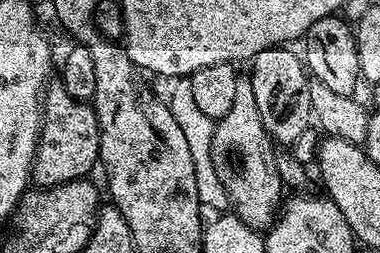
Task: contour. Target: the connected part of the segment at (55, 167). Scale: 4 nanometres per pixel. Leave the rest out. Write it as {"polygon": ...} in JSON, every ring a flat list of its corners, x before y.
{"polygon":[[62,84,48,85,43,103,43,129,39,131,39,146,35,149,34,181,43,188,77,182,86,179,98,161,99,121,94,105,78,102,65,92]]}

